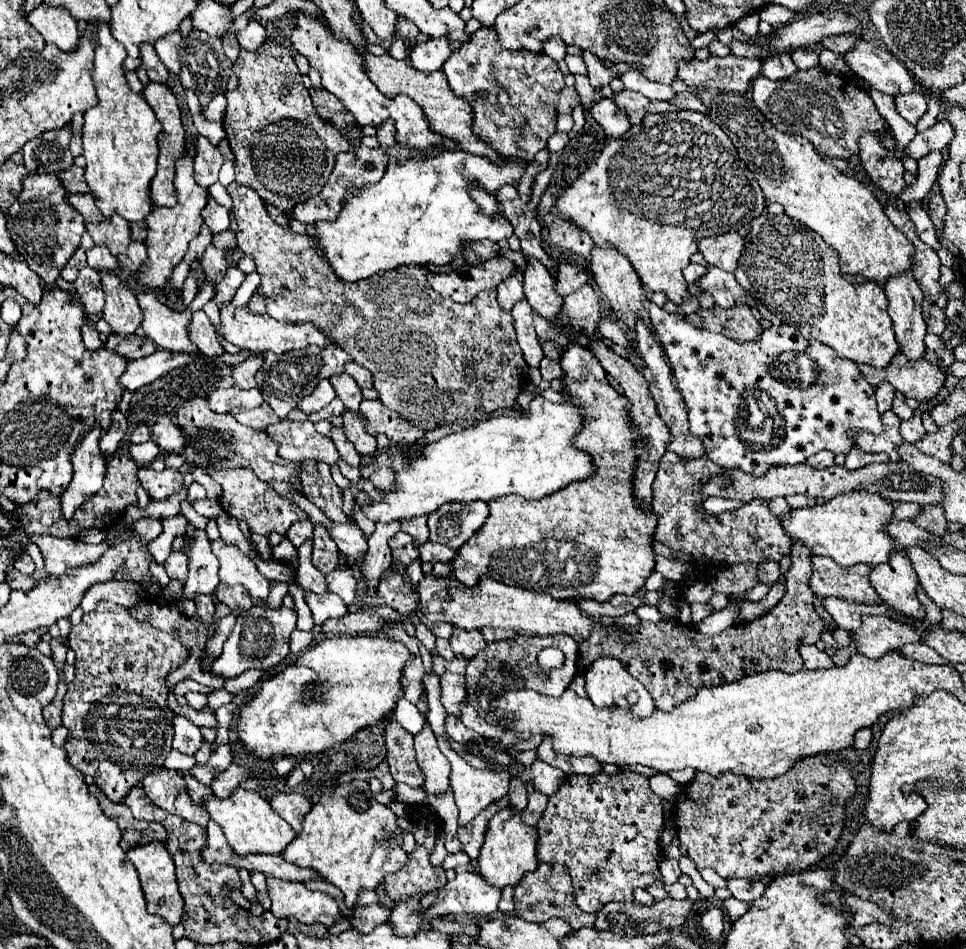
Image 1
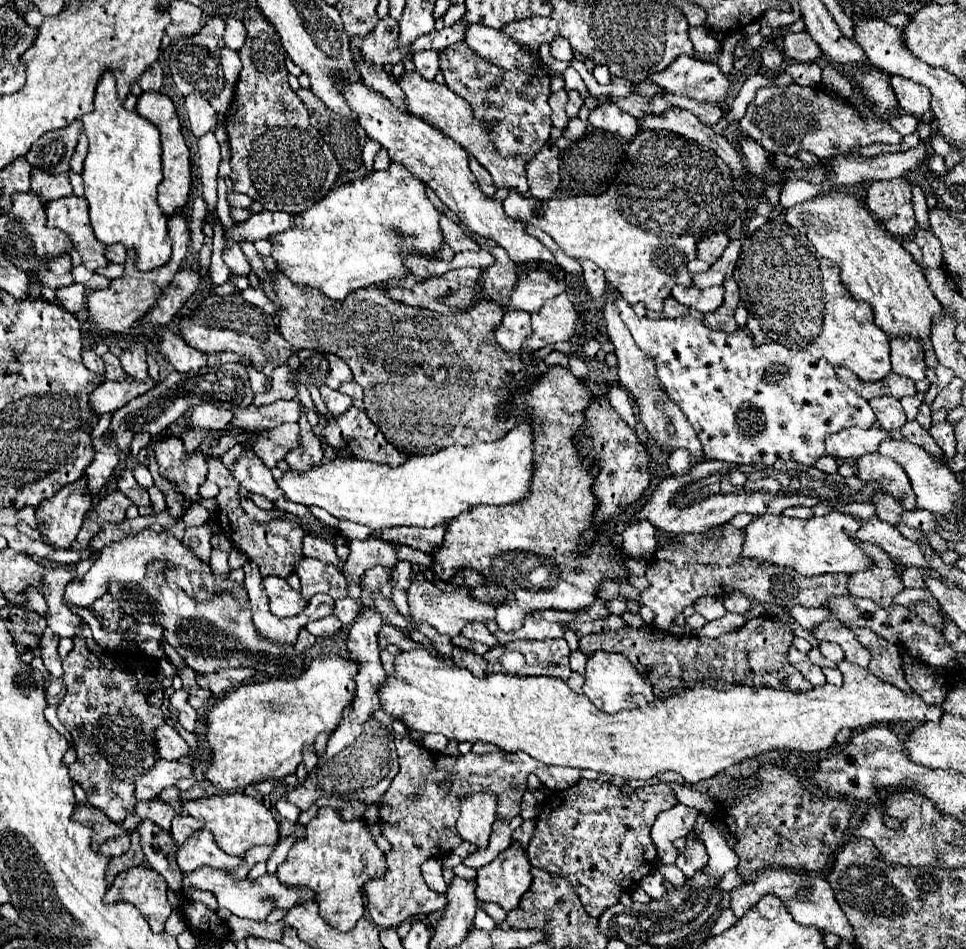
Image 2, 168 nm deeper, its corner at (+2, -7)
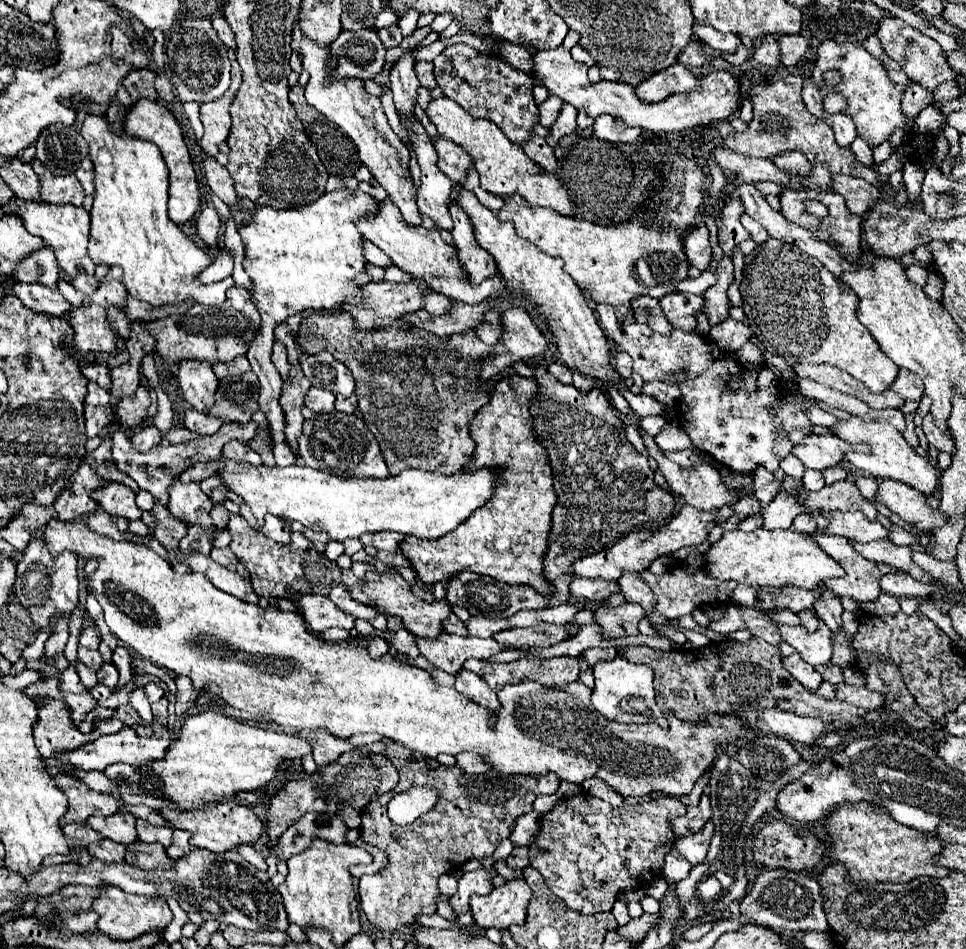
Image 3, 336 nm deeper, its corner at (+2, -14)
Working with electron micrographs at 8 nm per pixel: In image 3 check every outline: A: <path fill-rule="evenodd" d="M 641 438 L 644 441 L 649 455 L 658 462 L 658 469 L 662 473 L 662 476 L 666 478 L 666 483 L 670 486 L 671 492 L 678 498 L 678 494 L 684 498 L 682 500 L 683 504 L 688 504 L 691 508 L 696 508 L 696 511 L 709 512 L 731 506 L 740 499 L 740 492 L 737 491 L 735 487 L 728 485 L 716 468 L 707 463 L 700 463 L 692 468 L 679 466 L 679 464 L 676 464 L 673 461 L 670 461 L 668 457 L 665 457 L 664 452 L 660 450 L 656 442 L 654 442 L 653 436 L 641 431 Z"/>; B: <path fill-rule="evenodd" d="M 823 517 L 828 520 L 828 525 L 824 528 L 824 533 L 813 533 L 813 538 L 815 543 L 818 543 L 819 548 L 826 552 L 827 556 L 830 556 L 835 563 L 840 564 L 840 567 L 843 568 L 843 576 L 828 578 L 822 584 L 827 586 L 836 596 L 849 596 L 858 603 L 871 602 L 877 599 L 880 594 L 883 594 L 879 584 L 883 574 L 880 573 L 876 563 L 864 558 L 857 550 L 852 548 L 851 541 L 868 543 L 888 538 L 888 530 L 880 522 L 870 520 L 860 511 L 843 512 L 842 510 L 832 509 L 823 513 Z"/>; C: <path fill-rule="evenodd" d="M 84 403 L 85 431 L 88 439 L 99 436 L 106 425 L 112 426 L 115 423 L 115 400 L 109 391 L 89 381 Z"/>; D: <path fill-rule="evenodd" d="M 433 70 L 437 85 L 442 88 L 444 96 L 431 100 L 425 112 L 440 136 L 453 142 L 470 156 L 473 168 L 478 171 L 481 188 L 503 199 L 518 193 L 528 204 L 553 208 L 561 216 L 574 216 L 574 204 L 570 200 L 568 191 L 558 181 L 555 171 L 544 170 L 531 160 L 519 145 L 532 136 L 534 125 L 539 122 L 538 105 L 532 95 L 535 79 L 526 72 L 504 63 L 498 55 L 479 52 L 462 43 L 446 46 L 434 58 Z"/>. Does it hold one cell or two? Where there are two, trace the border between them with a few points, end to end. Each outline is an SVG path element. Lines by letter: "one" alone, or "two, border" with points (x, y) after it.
A: one
B: two, border (824, 533), (841, 535), (850, 541)
C: two, border (85, 405), (99, 406), (113, 406)
D: two, border (444, 96), (449, 97), (472, 116), (489, 119), (509, 139), (518, 145)

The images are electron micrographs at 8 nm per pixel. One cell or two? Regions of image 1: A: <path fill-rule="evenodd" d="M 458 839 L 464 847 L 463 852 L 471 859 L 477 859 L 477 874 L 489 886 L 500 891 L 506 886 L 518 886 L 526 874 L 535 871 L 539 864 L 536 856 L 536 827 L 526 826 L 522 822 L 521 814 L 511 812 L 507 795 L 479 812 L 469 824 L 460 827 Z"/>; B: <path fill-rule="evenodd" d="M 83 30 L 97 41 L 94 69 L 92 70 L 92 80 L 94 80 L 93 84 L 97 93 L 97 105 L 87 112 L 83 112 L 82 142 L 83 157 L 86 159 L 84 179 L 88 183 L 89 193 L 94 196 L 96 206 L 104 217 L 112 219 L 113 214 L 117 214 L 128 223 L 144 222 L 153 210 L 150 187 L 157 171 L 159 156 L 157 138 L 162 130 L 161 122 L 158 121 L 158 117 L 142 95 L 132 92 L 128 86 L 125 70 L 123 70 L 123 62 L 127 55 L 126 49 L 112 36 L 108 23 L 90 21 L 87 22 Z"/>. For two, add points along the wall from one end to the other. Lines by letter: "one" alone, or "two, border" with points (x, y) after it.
A: two, border (508, 807), (500, 809), (488, 821), (487, 829), (484, 832), (484, 841), (477, 858)
B: one

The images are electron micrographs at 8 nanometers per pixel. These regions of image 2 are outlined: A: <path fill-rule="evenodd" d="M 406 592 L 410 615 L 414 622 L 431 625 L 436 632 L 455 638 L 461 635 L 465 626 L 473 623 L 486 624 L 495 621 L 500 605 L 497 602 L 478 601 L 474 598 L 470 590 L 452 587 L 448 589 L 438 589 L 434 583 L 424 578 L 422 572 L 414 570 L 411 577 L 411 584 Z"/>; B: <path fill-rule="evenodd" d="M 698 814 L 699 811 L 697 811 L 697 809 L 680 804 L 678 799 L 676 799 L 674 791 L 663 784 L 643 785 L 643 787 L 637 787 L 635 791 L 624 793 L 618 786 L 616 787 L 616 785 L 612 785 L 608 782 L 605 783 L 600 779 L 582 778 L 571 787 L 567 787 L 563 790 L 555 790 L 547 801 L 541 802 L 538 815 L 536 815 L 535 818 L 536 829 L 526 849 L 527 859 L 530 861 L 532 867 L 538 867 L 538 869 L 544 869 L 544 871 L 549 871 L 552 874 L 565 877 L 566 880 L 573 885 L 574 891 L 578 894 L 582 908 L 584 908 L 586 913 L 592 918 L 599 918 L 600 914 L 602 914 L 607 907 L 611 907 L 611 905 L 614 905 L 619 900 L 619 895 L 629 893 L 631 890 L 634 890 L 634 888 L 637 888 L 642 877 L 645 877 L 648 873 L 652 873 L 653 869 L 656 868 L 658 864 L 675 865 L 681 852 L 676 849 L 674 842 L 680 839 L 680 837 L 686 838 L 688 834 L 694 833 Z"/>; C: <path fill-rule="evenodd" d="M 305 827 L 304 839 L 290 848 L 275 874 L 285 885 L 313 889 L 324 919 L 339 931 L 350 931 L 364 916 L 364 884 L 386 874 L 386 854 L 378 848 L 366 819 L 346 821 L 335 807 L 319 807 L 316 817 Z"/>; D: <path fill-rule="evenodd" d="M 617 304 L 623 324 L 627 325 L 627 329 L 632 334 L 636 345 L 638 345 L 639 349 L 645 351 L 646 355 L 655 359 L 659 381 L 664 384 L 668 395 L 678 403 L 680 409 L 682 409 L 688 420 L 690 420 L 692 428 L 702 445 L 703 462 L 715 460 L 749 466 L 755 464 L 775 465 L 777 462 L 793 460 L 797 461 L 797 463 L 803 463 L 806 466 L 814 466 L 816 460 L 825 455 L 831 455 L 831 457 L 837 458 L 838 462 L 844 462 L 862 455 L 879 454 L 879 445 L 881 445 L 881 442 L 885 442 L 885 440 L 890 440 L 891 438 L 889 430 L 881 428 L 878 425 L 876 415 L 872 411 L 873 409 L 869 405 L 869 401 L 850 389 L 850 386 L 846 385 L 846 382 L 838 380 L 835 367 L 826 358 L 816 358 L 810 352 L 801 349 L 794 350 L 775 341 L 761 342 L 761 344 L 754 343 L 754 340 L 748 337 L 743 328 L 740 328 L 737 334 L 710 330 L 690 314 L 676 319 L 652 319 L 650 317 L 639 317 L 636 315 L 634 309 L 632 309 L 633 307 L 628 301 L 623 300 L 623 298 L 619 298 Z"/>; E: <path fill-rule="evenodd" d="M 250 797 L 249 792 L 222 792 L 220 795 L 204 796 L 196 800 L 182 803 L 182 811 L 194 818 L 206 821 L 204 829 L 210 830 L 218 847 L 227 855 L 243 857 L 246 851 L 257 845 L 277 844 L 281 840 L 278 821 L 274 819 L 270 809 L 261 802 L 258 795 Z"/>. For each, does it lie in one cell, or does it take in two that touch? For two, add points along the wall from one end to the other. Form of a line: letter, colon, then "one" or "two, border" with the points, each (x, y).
A: one
B: two, border (678, 803), (664, 810), (650, 829), (650, 840), (656, 851), (658, 863)
C: one
D: two, border (876, 423), (867, 428), (855, 425), (833, 432), (826, 439), (825, 452), (827, 454)
E: one

